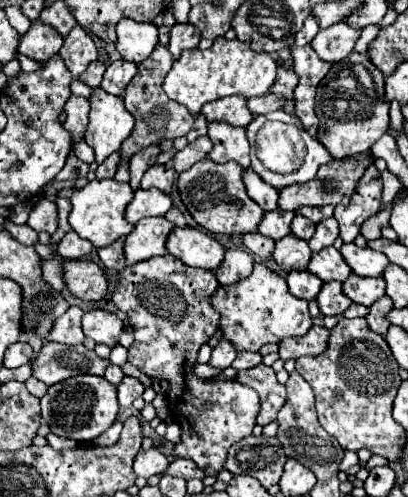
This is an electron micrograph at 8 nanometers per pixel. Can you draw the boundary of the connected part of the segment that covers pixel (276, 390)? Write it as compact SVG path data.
M257 365L253 369L241 371L237 375L237 381L247 383L249 387L253 387L259 393L261 399L261 411L257 417L259 425L267 425L271 421L275 421L279 409L285 405L287 401L287 393L285 393L285 385L281 385L277 381L277 375L271 367L267 365Z

